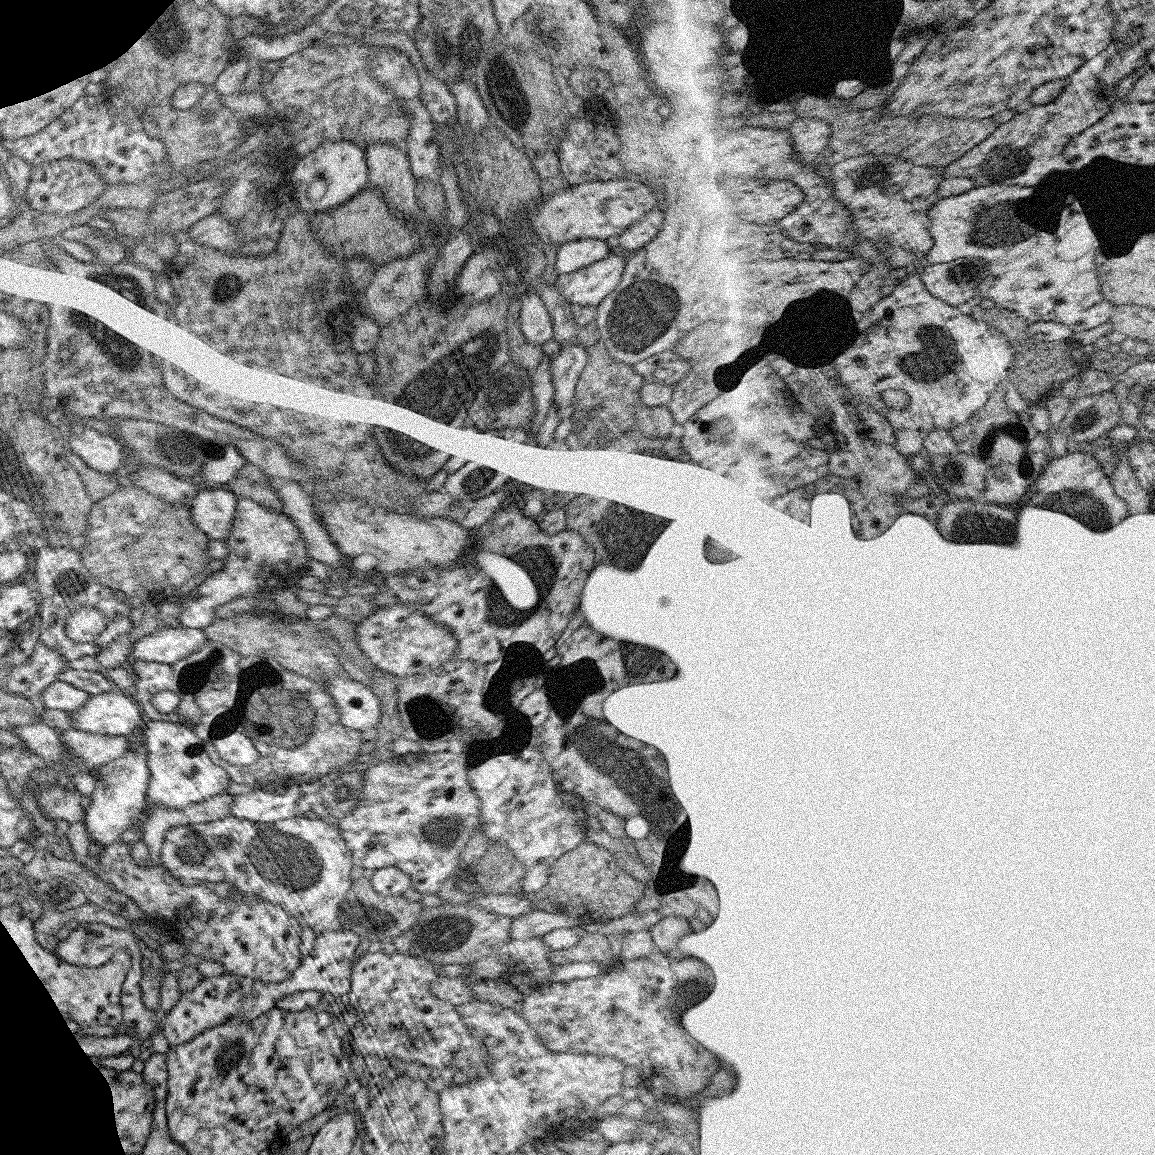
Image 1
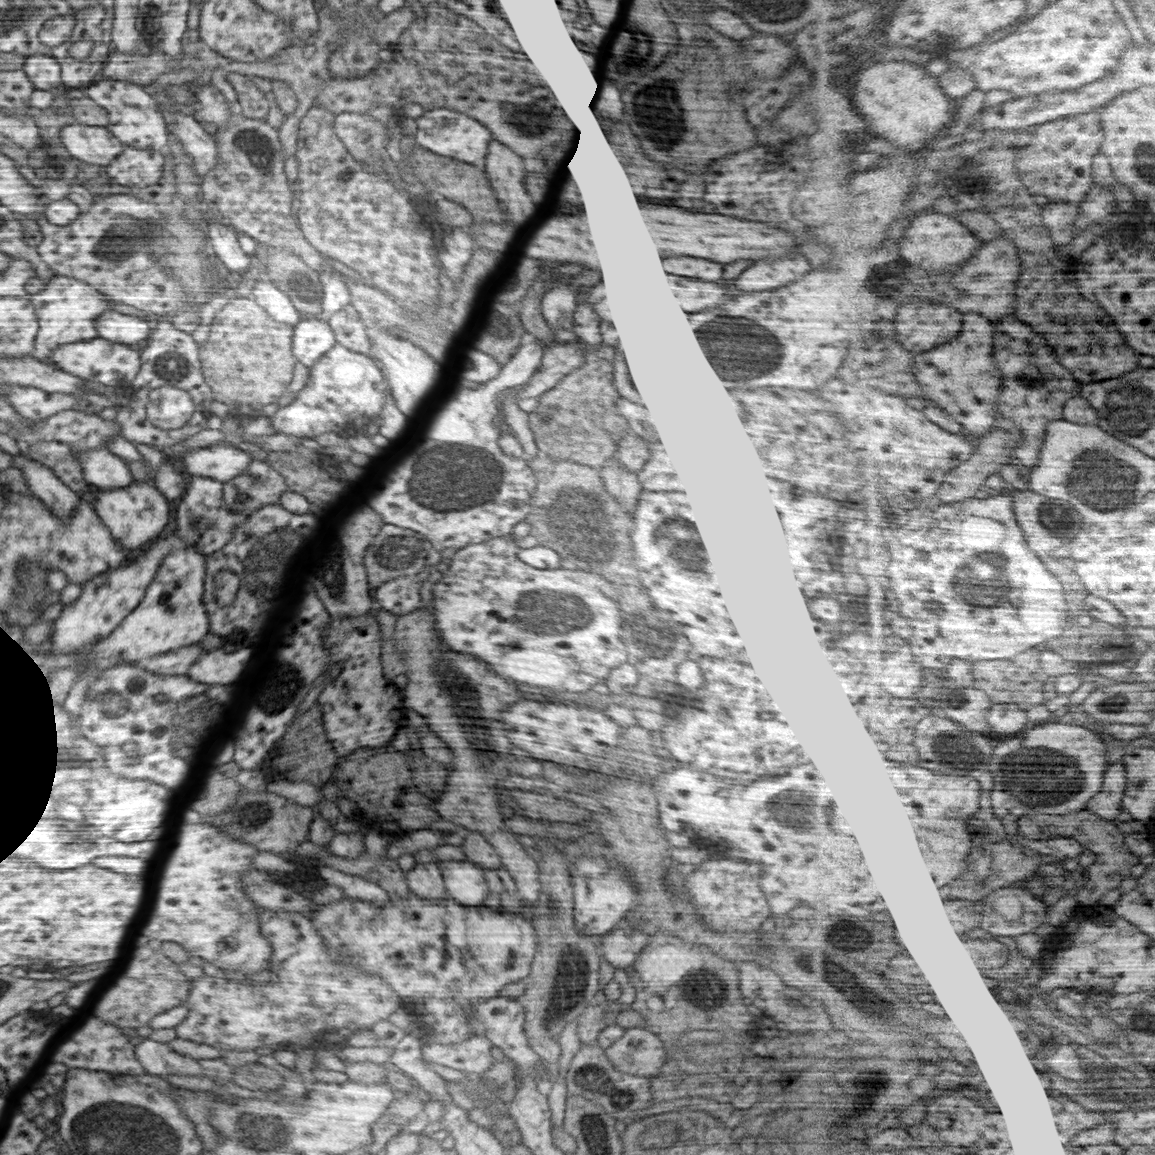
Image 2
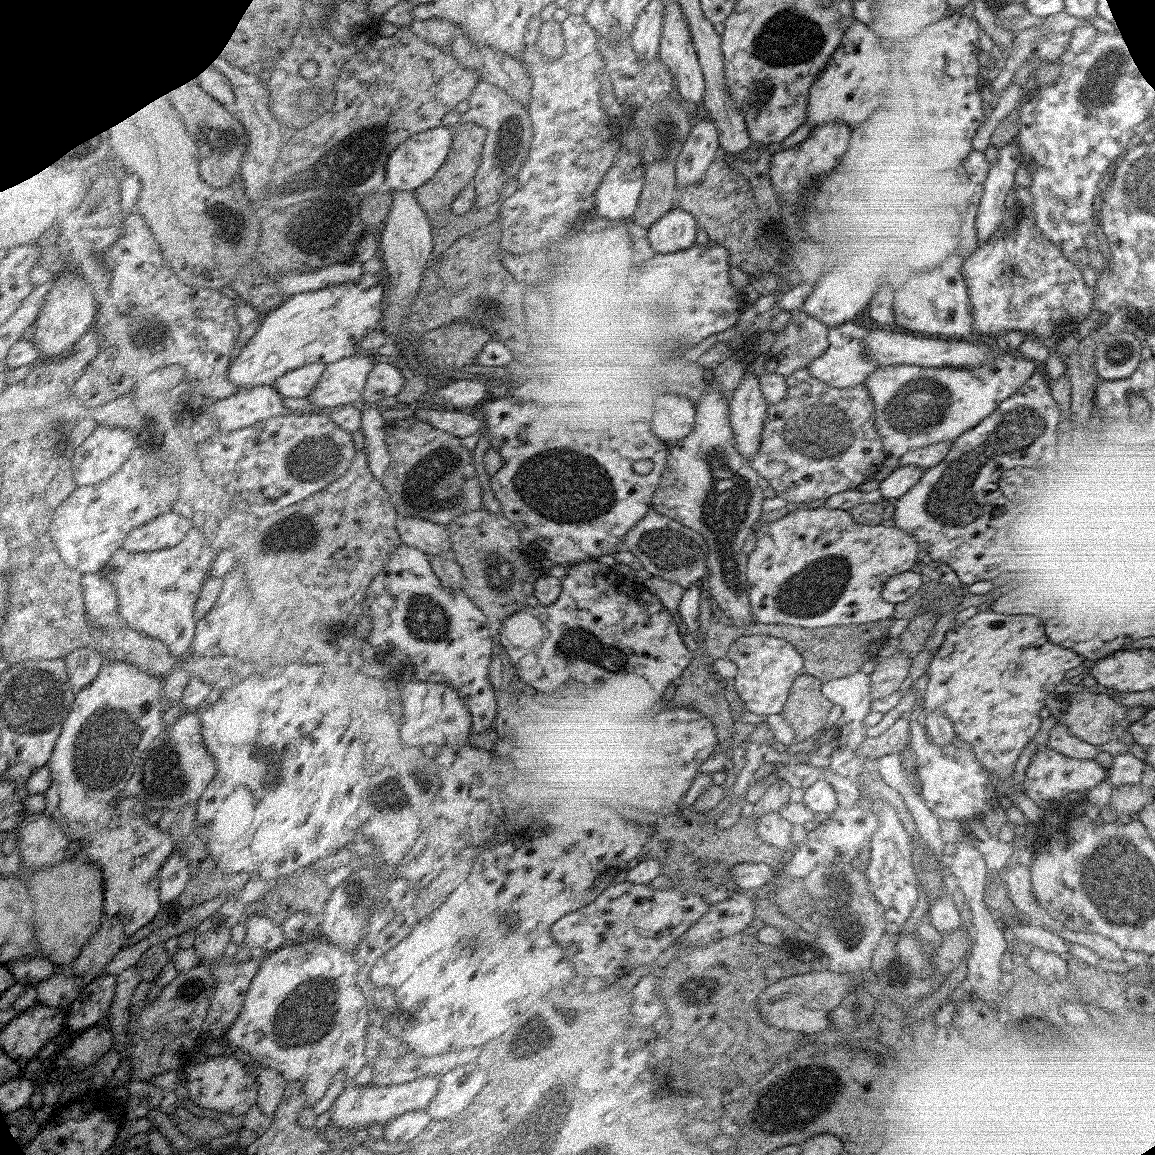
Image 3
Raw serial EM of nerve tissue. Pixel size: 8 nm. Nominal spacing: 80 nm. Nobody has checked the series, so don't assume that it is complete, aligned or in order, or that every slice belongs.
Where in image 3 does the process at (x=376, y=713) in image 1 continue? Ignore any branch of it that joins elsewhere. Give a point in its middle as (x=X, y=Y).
(x=748, y=408)

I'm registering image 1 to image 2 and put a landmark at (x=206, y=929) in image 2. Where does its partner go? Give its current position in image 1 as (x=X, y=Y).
(x=435, y=1044)

